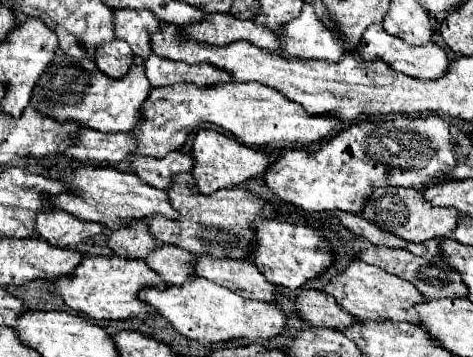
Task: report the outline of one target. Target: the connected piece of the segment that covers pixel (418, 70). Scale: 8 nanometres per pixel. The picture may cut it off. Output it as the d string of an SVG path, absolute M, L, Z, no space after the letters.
M373 25L367 27L365 35L361 37L361 47L357 47L357 55L361 55L365 61L373 61L373 59L381 59L385 63L389 63L389 67L393 67L393 71L415 77L415 79L437 79L443 77L447 73L447 65L449 65L449 57L447 53L437 47L435 43L427 43L427 45L409 45L399 37L393 37L389 33L385 33L385 29L381 25Z

